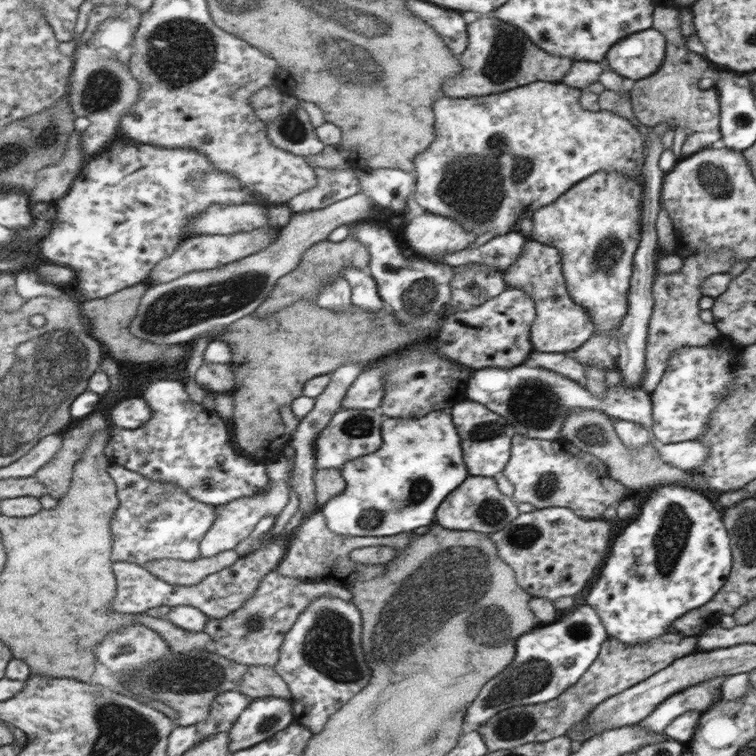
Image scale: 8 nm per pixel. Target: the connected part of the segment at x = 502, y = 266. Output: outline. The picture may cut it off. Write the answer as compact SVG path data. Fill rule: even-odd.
M518 230L494 237L477 248L465 249L459 253L448 254L442 258L442 263L454 268L470 264L482 264L494 267L496 271L504 272L520 260L523 246L528 238Z

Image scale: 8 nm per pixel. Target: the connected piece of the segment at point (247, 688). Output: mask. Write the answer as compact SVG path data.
M266 665L251 666L247 670L238 690L255 699L258 697L291 697L287 681L272 667Z

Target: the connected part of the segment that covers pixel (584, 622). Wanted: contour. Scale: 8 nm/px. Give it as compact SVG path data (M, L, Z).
M578 603L570 614L562 613L554 624L546 624L540 630L524 634L518 638L515 660L502 673L489 680L471 704L463 722L463 733L476 731L504 709L539 705L562 696L594 664L594 660L600 656L602 644L608 639L607 627L599 613L594 607L583 603Z

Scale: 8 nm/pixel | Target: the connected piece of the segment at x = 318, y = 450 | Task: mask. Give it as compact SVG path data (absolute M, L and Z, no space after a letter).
M380 407L374 410L346 408L336 413L329 424L315 440L315 470L324 468L340 469L348 461L354 461L364 455L375 453L383 444L382 424L383 411Z

